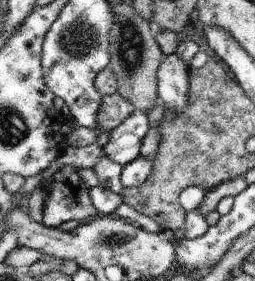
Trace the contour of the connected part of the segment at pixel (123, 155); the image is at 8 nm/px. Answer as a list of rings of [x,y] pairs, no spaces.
[[[134,110],[117,128],[109,133],[107,142],[102,145],[102,153],[114,163],[126,166],[139,157],[142,139],[148,131],[148,116],[146,112]]]

